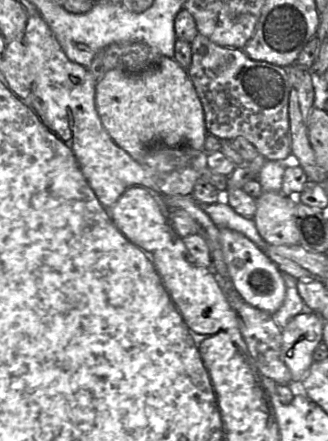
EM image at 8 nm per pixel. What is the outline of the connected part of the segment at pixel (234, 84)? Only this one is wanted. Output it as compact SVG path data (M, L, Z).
M197 34L191 42L192 61L187 69L203 106L208 134L218 139L243 137L267 161L281 161L291 154L291 134L288 116L289 81L286 68L251 59L242 49L220 46L206 36Z

